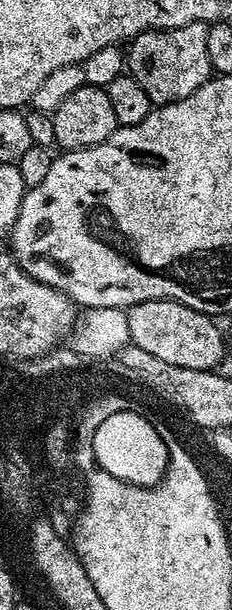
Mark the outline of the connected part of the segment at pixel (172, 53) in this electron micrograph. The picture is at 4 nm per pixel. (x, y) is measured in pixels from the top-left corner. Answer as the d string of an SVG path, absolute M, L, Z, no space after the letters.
M191 22L187 26L179 26L178 28L162 28L159 32L144 32L135 37L127 48L127 72L128 75L135 78L135 82L139 82L139 86L143 86L143 90L147 90L147 98L152 100L154 105L174 104L183 98L187 98L191 94L195 94L195 90L199 90L199 86L203 86L214 75L213 67L211 66L211 57L207 54L207 30L209 24L200 24L199 22Z

